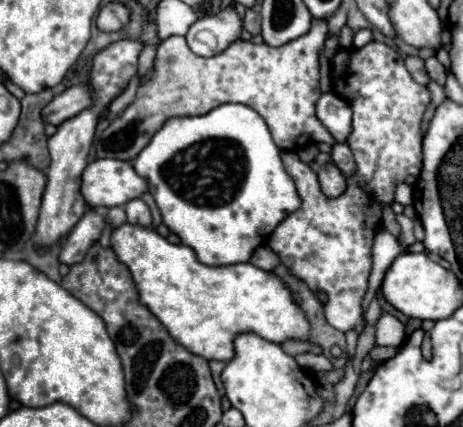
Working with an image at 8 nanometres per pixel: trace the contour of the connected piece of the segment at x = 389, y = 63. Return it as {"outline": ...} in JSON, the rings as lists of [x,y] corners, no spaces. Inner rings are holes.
{"outline":[[[372,41],[364,45],[362,49],[348,49],[346,53],[340,49],[332,61],[332,81],[338,95],[348,99],[348,103],[354,109],[354,121],[352,121],[352,135],[348,137],[348,145],[356,159],[356,175],[348,179],[348,189],[344,195],[330,199],[321,192],[317,174],[311,167],[302,162],[293,151],[282,151],[281,159],[287,173],[294,179],[299,195],[302,195],[302,207],[288,215],[270,235],[270,247],[274,253],[278,253],[282,265],[286,265],[296,277],[304,279],[312,291],[326,291],[328,303],[324,305],[326,319],[332,327],[338,331],[358,331],[362,333],[366,329],[364,321],[364,309],[362,301],[368,289],[368,275],[372,269],[372,241],[376,231],[380,229],[382,211],[378,207],[378,201],[392,203],[394,201],[394,187],[396,183],[404,181],[408,175],[418,175],[422,169],[422,133],[420,123],[422,115],[430,103],[430,93],[424,85],[418,85],[408,69],[404,67],[404,59],[400,53],[396,53],[392,47]],[[366,181],[368,187],[362,189],[360,183]]]}

